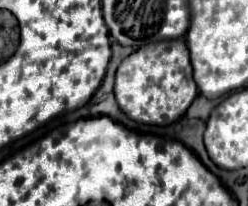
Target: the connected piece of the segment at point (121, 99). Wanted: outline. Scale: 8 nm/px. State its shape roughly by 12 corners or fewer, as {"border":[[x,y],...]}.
{"border":[[185,39],[145,45],[115,75],[121,111],[171,125],[197,97]]}

